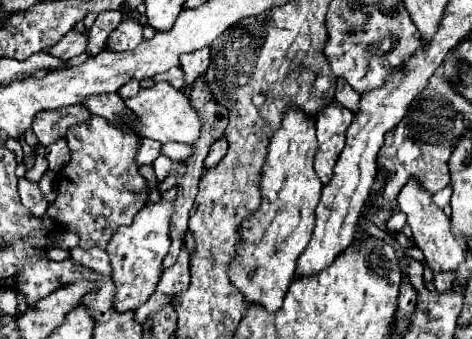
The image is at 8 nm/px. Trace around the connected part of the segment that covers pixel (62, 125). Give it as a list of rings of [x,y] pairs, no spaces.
[[[79,104],[67,106],[67,108],[55,108],[51,112],[39,112],[35,116],[31,128],[39,138],[41,146],[49,146],[65,136],[69,126],[75,126],[79,122],[85,122],[91,118],[91,112]]]

